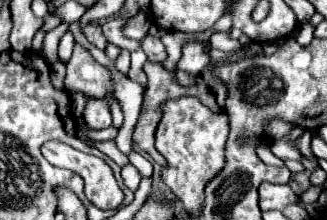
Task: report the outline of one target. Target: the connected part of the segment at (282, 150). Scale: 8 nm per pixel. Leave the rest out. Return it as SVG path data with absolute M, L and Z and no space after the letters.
M292 127L290 135L284 135L282 139L276 139L272 143L272 153L280 159L296 159L300 161L302 159L302 153L298 151L298 147L294 147L294 139L298 139L298 135L302 135L302 131L306 131L304 127Z

